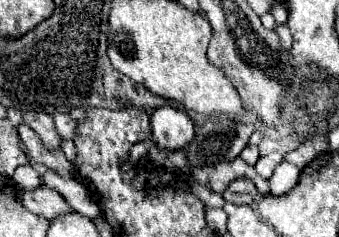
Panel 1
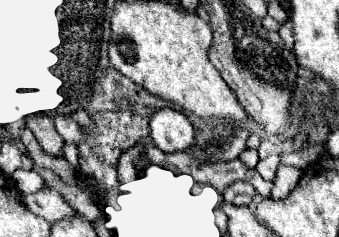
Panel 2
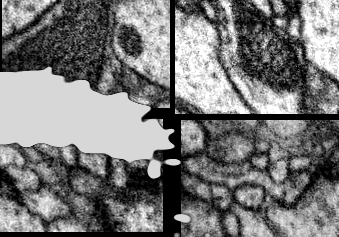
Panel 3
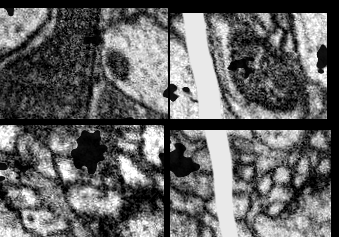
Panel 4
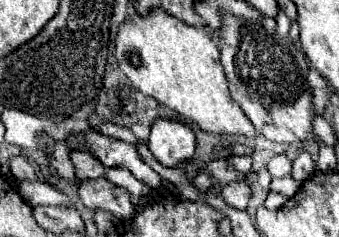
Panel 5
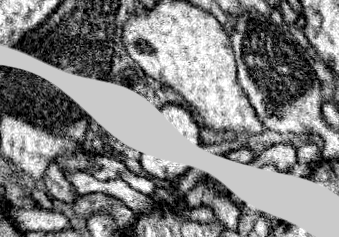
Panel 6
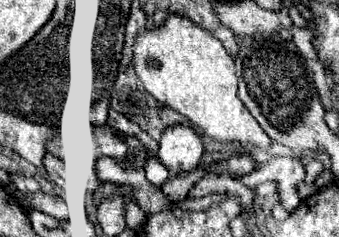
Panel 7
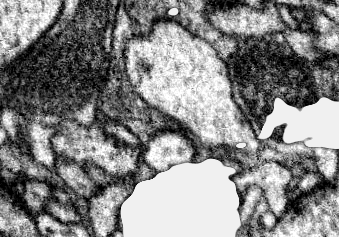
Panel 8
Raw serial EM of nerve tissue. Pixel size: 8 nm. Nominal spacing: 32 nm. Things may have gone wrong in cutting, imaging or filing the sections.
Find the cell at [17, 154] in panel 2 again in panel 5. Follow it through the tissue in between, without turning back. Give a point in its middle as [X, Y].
[23, 171]

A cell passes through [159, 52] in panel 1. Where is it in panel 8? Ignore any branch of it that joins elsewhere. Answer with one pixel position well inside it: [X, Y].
[182, 77]

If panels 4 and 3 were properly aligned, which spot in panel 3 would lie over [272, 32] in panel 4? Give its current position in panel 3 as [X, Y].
[281, 15]

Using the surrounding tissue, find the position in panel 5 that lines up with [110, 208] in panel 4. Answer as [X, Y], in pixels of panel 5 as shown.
[119, 201]

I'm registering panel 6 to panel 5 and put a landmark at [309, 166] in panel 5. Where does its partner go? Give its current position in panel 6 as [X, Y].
[316, 150]

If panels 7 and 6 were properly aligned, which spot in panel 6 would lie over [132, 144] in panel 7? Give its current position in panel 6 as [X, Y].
[109, 164]

